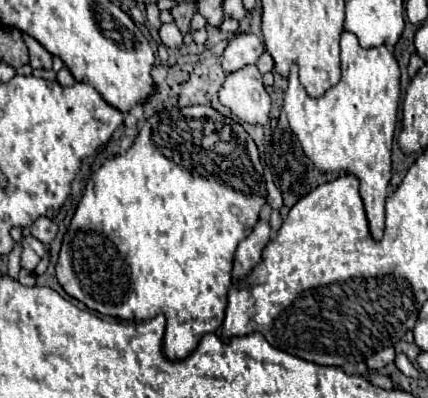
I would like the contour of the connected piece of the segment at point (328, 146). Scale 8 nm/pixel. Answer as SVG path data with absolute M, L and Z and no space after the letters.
M342 33L342 79L324 95L310 97L298 81L298 65L288 75L284 111L304 153L318 171L352 171L360 177L360 195L374 239L384 231L384 199L392 177L392 139L400 99L400 67L388 45L362 49L356 35Z

